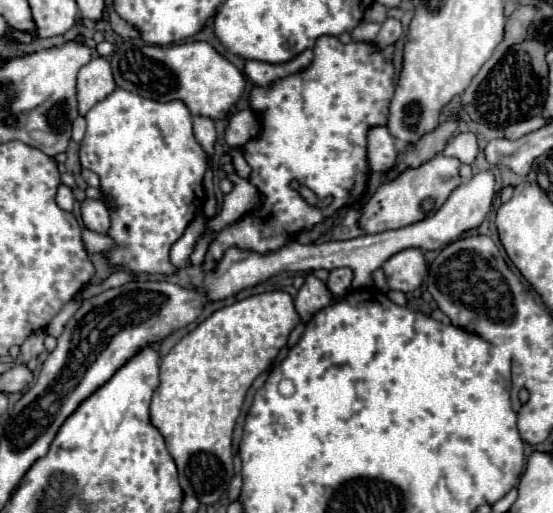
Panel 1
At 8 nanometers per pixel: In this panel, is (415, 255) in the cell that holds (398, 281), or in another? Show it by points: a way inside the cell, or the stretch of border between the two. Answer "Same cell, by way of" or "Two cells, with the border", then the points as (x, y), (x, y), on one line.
Same cell, by way of (409, 270)

